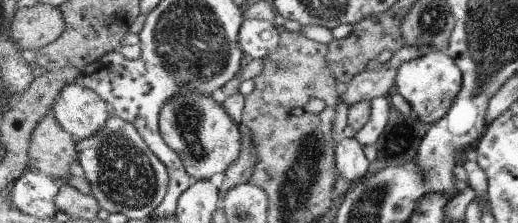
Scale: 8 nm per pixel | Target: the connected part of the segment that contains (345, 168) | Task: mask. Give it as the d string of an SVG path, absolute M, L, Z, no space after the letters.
M342 136L337 143L336 165L337 174L351 184L368 175L370 162L355 137Z

